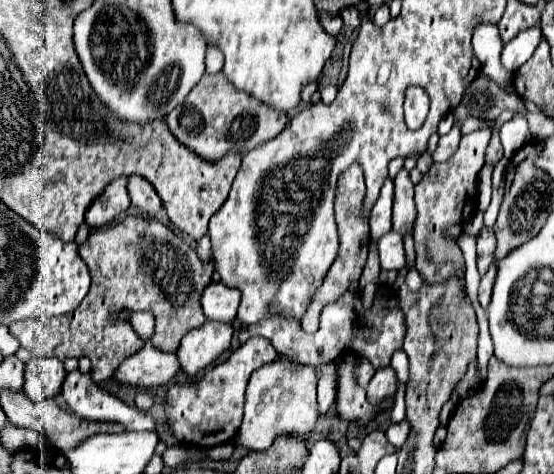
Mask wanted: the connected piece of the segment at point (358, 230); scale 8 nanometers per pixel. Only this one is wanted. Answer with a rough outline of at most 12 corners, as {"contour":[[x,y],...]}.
{"contour":[[361,164],[339,174],[339,254],[303,314],[313,332],[321,308],[347,292],[367,260]]}

